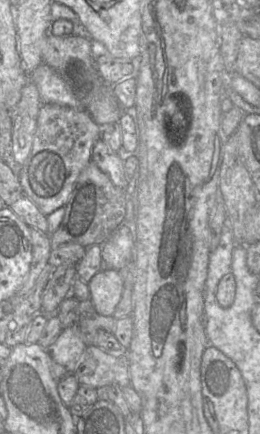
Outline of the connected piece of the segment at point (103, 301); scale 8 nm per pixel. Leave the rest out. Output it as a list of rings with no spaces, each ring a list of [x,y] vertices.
[[[103,269],[95,274],[87,283],[89,301],[96,313],[112,316],[121,300],[124,286],[117,270]]]

